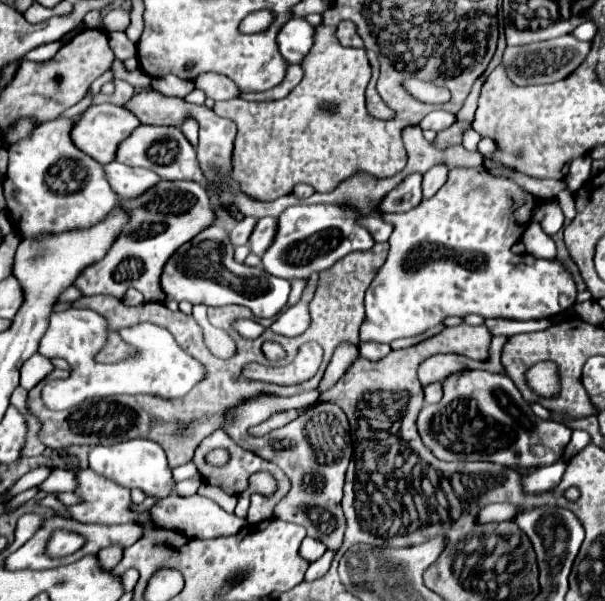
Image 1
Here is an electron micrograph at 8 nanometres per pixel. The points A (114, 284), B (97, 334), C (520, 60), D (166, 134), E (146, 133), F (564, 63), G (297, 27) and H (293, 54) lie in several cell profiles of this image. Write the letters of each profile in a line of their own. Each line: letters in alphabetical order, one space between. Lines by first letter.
A
B
C F
D E
G H

